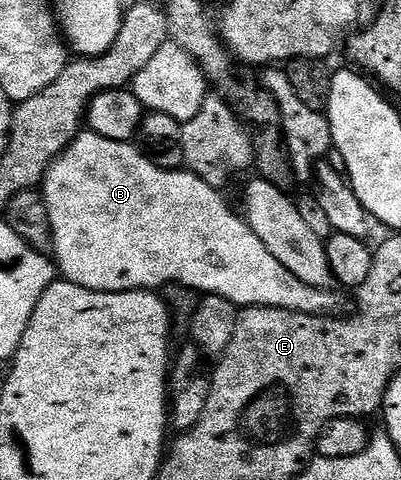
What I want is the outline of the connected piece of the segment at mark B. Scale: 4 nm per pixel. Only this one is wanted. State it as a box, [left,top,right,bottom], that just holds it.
[42,132,344,316]

